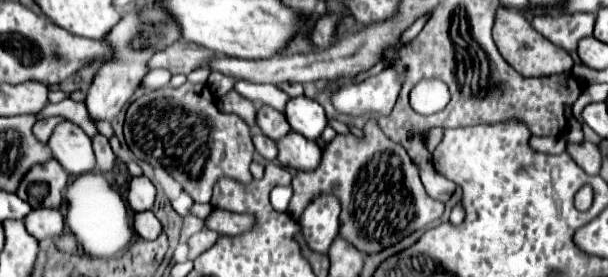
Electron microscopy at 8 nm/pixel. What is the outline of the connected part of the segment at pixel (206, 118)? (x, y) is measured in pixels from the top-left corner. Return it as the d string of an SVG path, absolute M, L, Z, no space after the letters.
M186 83L178 89L170 85L154 89L128 105L124 137L138 161L160 165L184 187L196 203L210 203L218 177L232 177L250 183L250 163L254 143L248 125L238 115L220 113L208 85Z

